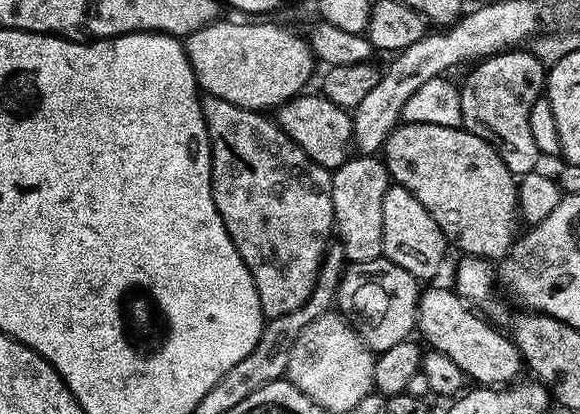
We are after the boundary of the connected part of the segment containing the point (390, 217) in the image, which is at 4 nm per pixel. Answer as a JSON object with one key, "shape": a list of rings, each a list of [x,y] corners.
{"shape":[[[389,186],[383,197],[382,256],[399,265],[399,269],[407,269],[407,273],[411,273],[418,281],[433,281],[445,263],[445,247],[445,235],[439,225],[435,225],[435,217],[423,209],[419,199],[401,186]]]}

